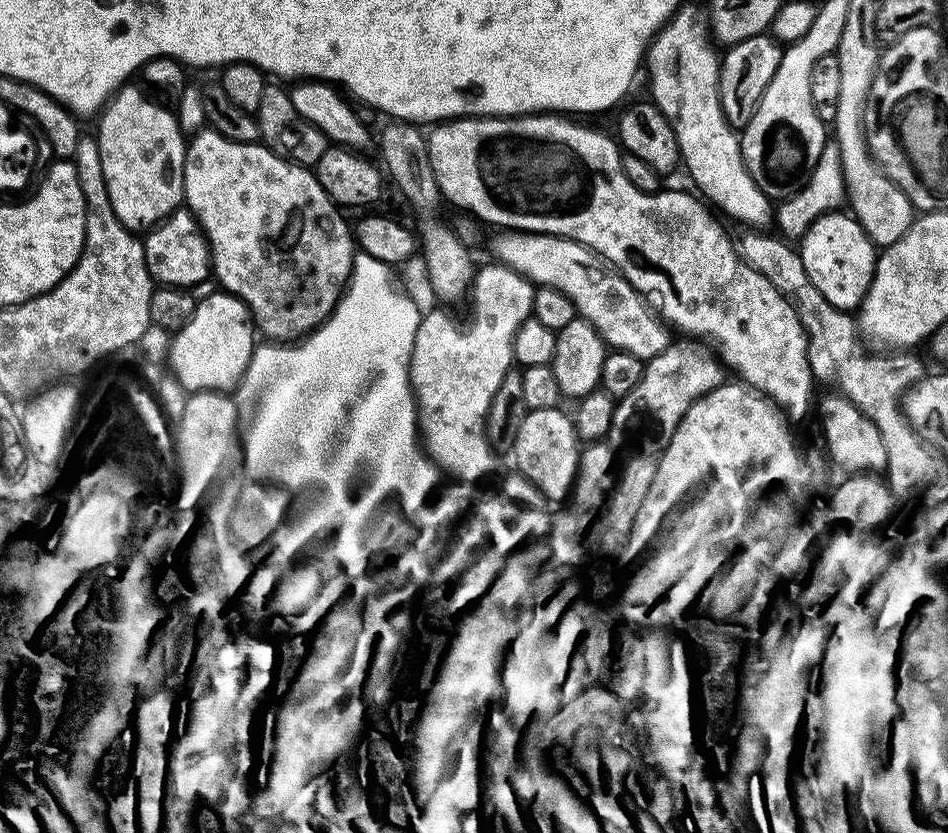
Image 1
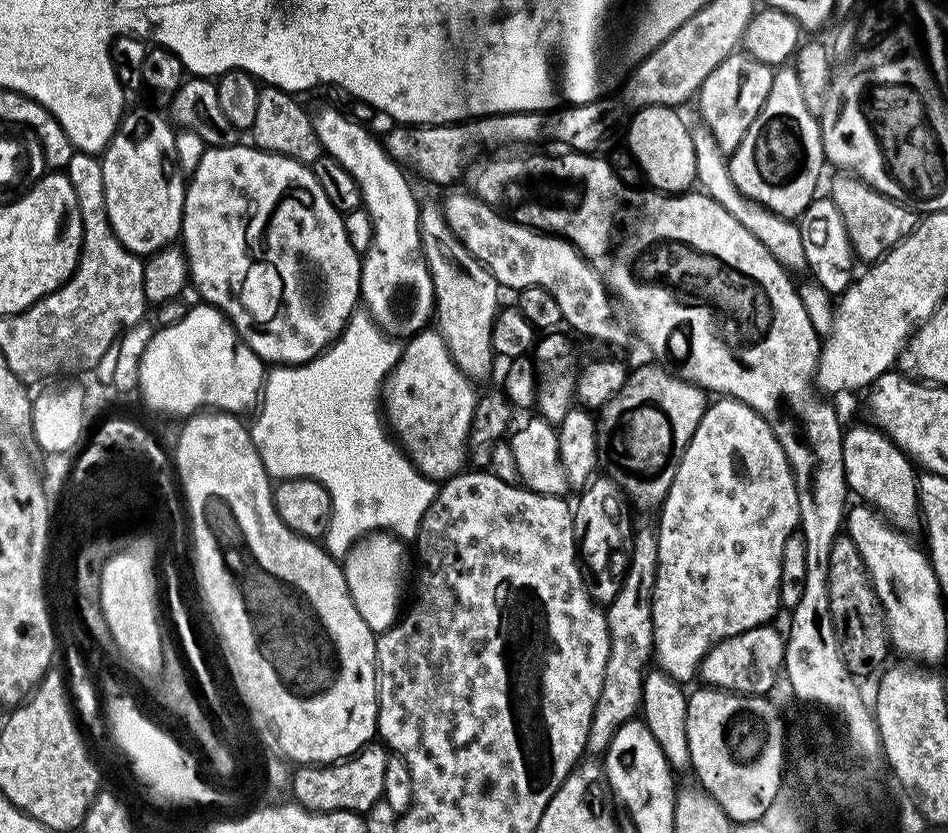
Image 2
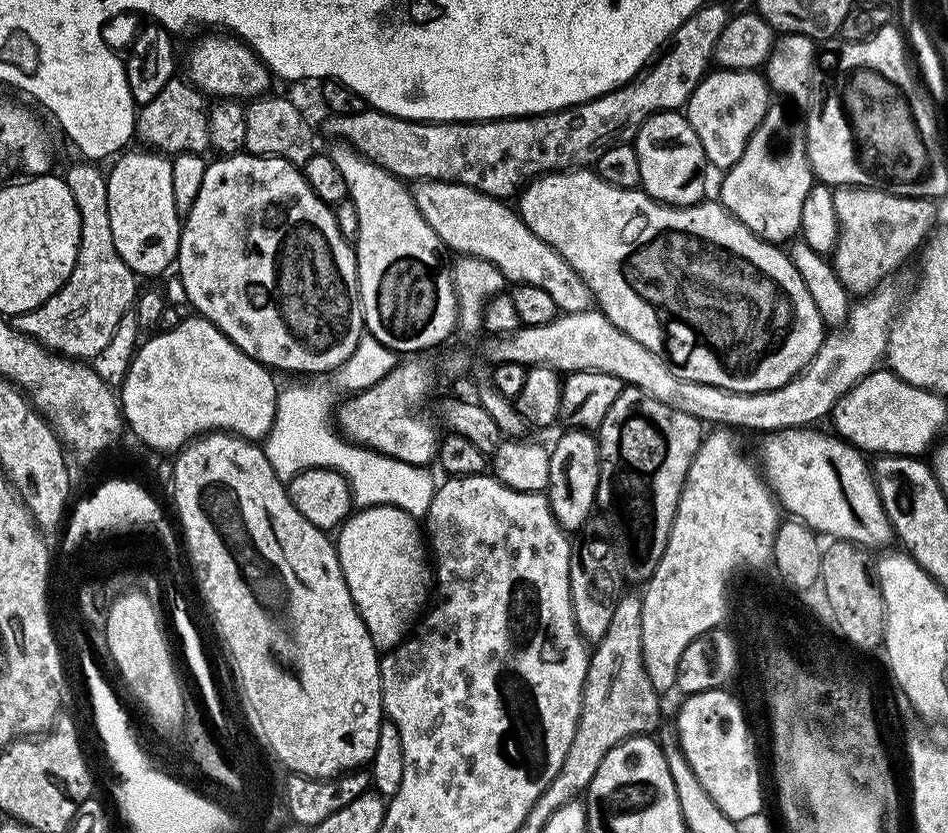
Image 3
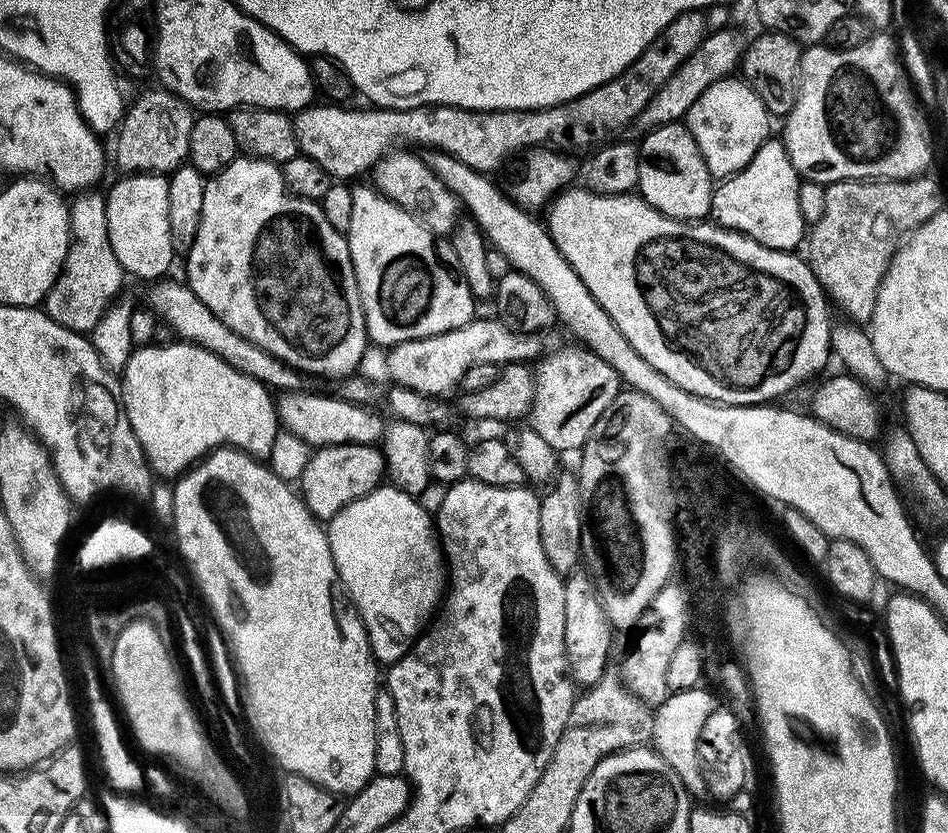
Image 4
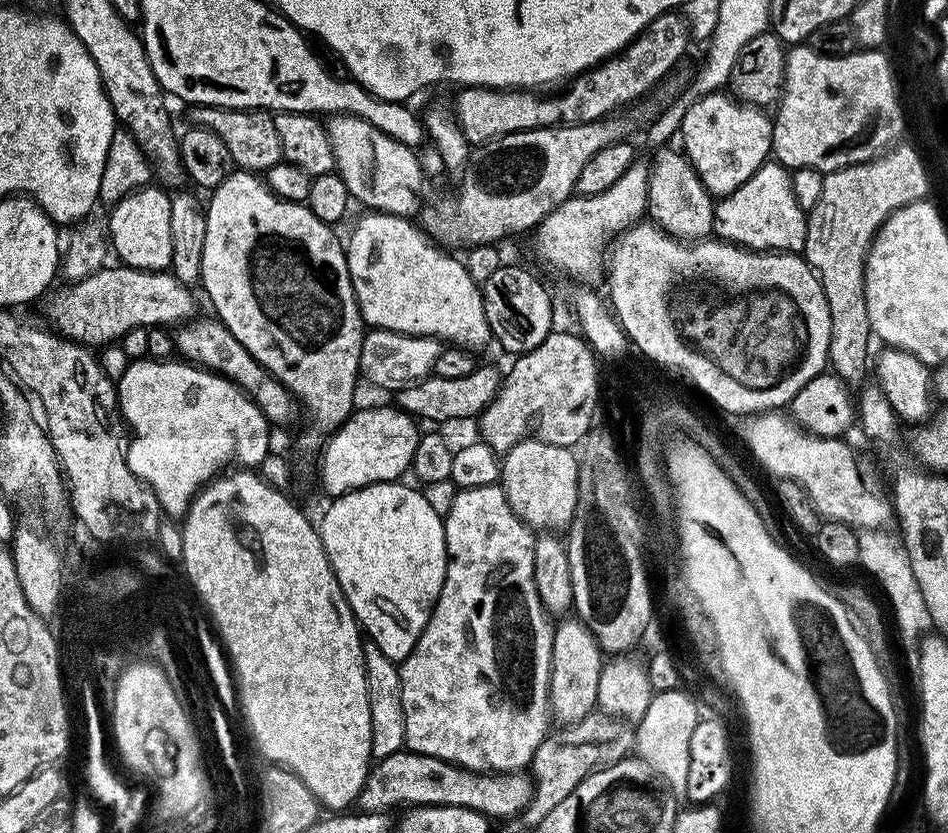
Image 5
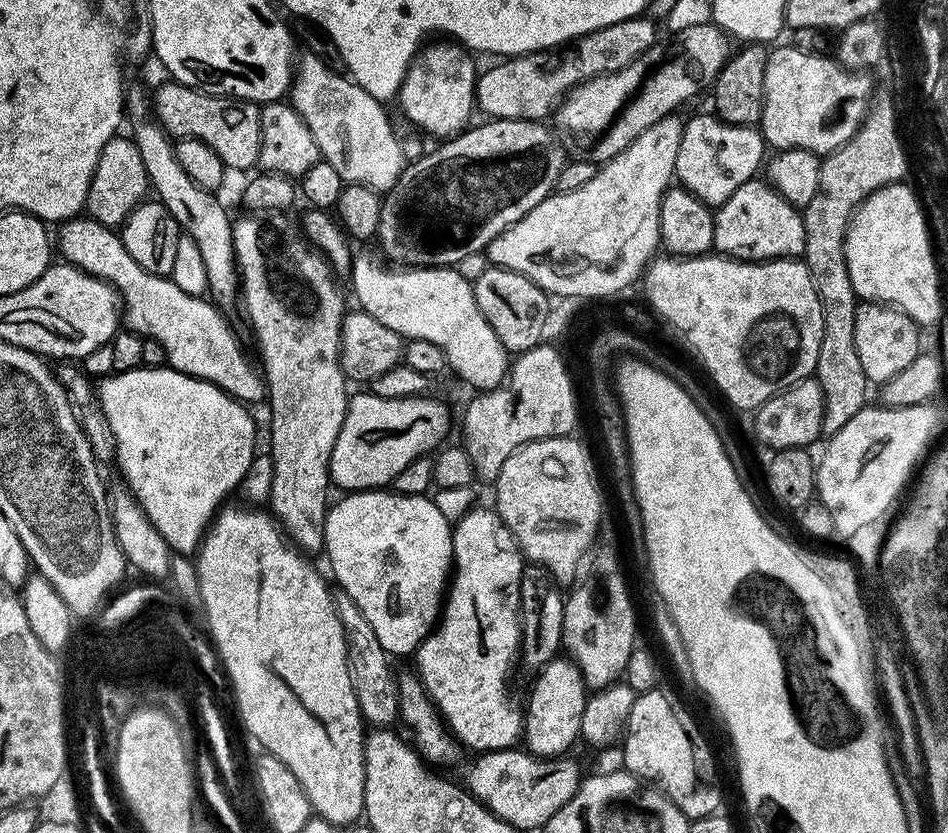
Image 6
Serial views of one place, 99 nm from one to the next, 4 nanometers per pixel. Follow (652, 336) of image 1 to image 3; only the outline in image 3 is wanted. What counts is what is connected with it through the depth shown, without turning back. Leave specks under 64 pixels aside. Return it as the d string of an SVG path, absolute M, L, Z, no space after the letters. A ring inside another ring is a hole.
M418 180L411 185L410 191L422 218L426 218L426 222L430 222L430 230L434 230L434 234L438 234L441 245L449 253L477 256L486 262L494 262L494 266L498 266L498 270L502 270L504 279L509 285L529 284L538 286L538 290L546 290L546 294L550 294L550 298L554 298L556 307L561 313L587 312L593 307L592 291L586 286L583 278L573 270L570 262L566 262L566 258L558 255L549 244L542 242L542 238L535 236L524 225L519 215L513 209L511 212L504 205L507 203L503 199L488 196L465 184L455 184L445 182L445 180Z

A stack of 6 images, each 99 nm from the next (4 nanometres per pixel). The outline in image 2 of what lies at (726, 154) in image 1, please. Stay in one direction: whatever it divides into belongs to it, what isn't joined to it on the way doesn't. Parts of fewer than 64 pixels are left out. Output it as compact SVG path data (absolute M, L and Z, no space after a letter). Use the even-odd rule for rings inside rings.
M703 126L693 127L692 141L696 155L696 178L699 187L710 198L714 198L714 202L721 204L731 216L738 218L738 222L742 222L742 226L746 226L746 230L750 230L750 234L754 234L754 238L758 238L758 242L762 242L762 246L766 246L766 250L770 250L770 254L774 254L774 258L783 268L794 274L802 270L804 272L808 268L808 264L802 246L799 223L787 216L774 214L769 208L763 208L760 204L748 200L741 194L738 186L734 186L734 182L730 178L729 157L718 146L718 142L714 142L714 138L707 128Z

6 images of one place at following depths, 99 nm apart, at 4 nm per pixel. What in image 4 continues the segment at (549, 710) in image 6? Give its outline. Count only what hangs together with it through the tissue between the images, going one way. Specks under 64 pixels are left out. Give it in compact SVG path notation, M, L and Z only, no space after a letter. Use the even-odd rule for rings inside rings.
M569 575L566 580L568 601L566 602L564 641L566 642L566 654L568 655L568 671L573 681L577 685L587 686L598 682L598 678L604 672L609 671L608 651L612 648L614 632L608 619L604 617L600 599L595 594L591 579L587 575L580 575Z

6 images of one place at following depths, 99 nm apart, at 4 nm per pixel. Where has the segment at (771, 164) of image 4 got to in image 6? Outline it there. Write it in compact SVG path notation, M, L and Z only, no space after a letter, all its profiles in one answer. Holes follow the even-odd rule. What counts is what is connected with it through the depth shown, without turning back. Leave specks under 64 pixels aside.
M763 179L747 180L714 212L714 248L721 256L745 262L800 258L804 254L804 217L782 193Z

